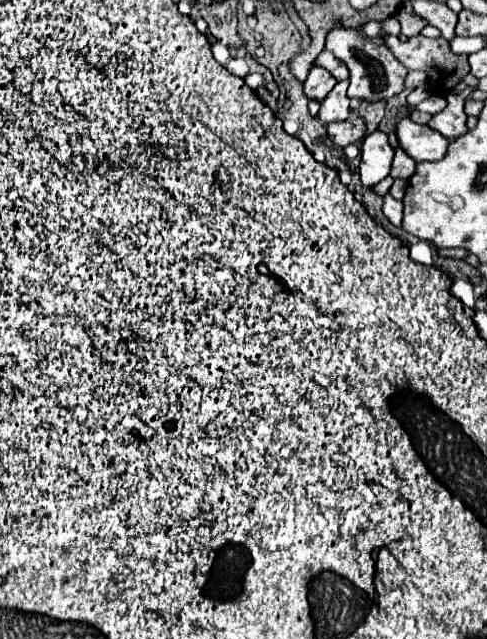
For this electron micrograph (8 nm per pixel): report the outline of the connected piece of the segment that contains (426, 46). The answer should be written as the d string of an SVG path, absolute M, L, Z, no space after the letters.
M419 34L419 36L409 38L407 42L403 42L403 40L399 40L399 36L387 36L385 44L391 48L395 58L399 62L403 62L409 70L423 70L423 72L427 72L429 86L431 86L431 90L435 94L437 94L437 88L439 88L441 96L449 94L451 88L469 72L467 56L465 54L453 54L451 46L449 46L449 42L445 38L437 38L435 40L435 38L425 38L423 34Z

